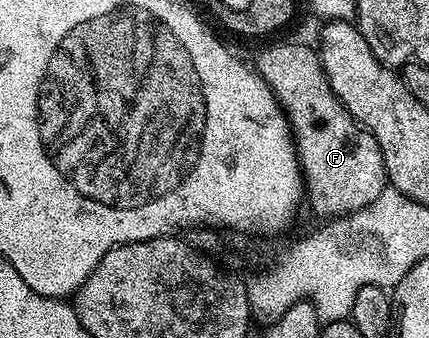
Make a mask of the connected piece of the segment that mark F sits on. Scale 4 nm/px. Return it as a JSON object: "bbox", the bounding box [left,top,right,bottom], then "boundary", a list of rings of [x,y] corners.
{"bbox":[254,43,388,217],"boundary":[[[276,43],[257,57],[254,67],[276,94],[292,127],[296,156],[304,172],[307,206],[312,206],[314,214],[327,217],[347,217],[369,207],[388,183],[382,149],[330,89],[317,48],[304,43]]]}

